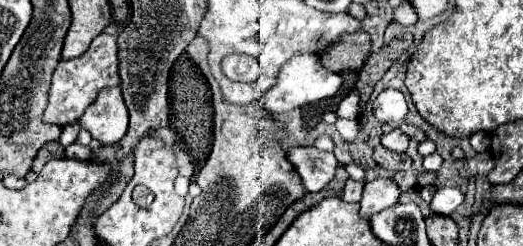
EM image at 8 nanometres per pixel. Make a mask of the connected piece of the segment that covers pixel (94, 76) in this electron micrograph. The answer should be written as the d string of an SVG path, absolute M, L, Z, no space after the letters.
M97 35L97 39L91 43L91 47L87 49L87 53L83 57L75 57L75 59L61 59L55 73L53 73L53 85L49 91L49 103L47 109L43 113L45 123L55 123L55 125L67 125L77 121L85 107L89 107L99 89L103 87L113 87L119 85L119 73L117 73L117 37L113 35Z

